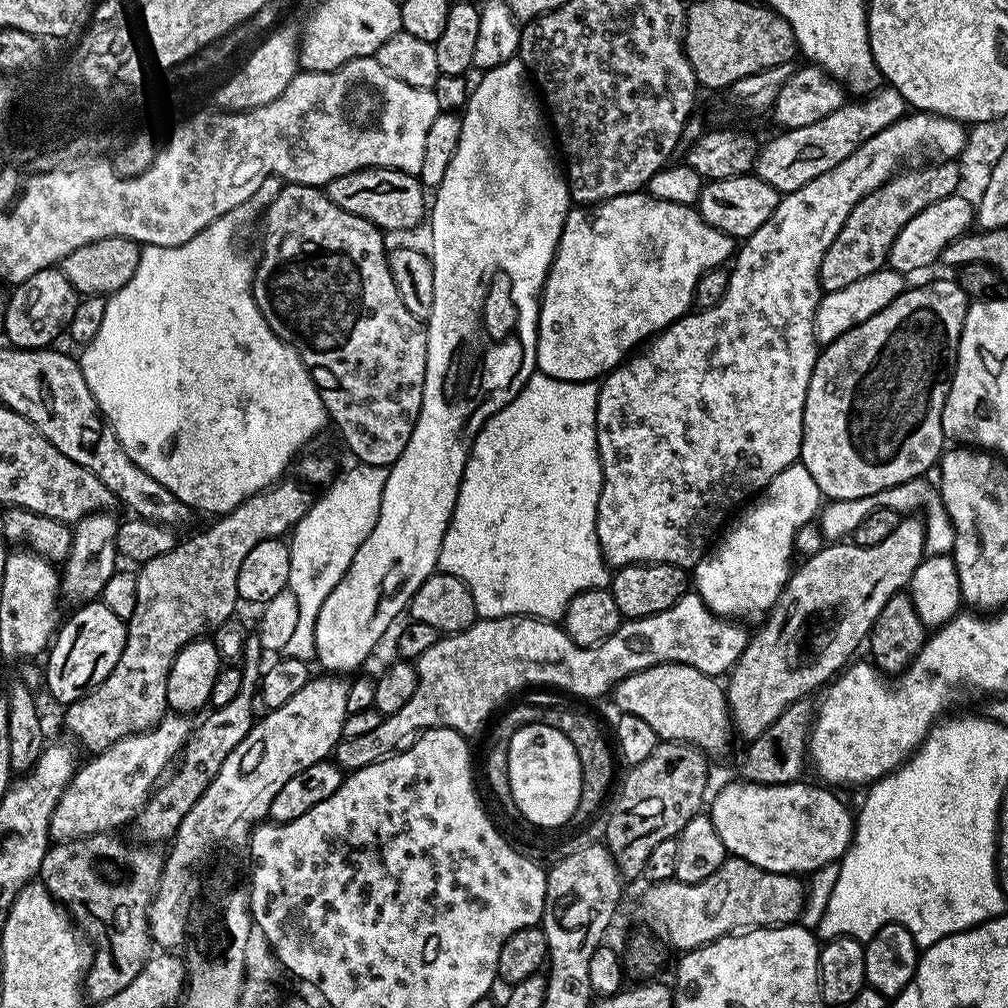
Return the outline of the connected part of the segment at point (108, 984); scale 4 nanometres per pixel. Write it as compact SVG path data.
M106 831L53 843L42 858L38 873L39 883L46 886L48 893L75 921L92 949L92 965L84 973L82 991L93 1002L114 998L114 994L126 990L126 986L130 986L130 982L138 978L154 952L152 931L148 929L148 908L164 869L164 856L156 853L155 847L145 846L140 842L127 844L122 837L116 835L120 834Z

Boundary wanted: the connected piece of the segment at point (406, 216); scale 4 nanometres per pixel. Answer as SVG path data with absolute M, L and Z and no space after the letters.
M363 168L350 174L342 174L331 180L326 186L326 191L334 206L342 206L342 210L350 210L350 214L366 218L388 234L408 232L426 220L424 185L417 177L399 172L396 168Z

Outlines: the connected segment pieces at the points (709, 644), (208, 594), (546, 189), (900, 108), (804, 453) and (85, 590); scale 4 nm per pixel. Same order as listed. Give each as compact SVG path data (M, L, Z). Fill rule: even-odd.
M685 594L678 602L674 602L674 606L670 606L670 610L662 610L662 614L637 620L624 620L620 628L614 630L614 634L610 634L610 638L606 638L595 648L578 646L563 627L547 620L538 620L530 616L503 616L500 620L477 619L476 623L464 632L441 635L440 640L434 642L430 650L426 650L426 654L422 654L414 661L418 674L418 690L414 690L414 698L410 698L410 702L406 702L406 706L402 706L398 714L383 717L378 730L372 730L354 739L343 737L336 745L335 763L339 765L341 771L355 772L395 753L398 746L426 731L427 728L449 728L461 732L466 738L472 738L472 735L487 722L488 715L511 692L516 692L519 688L528 688L531 684L561 688L572 696L607 697L616 684L622 682L622 678L630 678L630 674L659 664L685 664L694 666L694 670L702 670L702 674L707 676L723 677L731 673L732 667L738 662L750 639L749 629L744 629L740 624L743 623L716 615L702 602L702 598L695 594Z
M281 479L275 486L263 488L261 492L246 497L236 508L213 519L216 521L205 532L196 532L185 544L184 541L177 543L166 554L158 554L158 558L150 558L150 562L139 565L136 572L138 603L134 605L134 614L126 621L128 637L122 650L122 658L118 658L118 666L110 670L108 677L94 691L63 709L64 724L69 732L67 735L81 749L84 747L88 754L105 752L122 738L147 732L166 715L169 711L166 682L174 658L193 640L212 634L208 632L222 627L231 618L232 611L240 600L238 570L242 567L246 554L250 554L250 550L254 550L258 542L283 537L283 532L292 530L313 504L314 496L308 493L307 486L295 484L288 479Z
M517 58L517 59L515 59L515 60L511 60L511 61L510 61L510 62L502 62L502 66L494 66L494 67L493 67L493 68L489 68L489 69L487 69L487 71L485 71L485 72L484 72L484 73L483 73L483 75L481 75L481 76L484 76L484 77L482 77L482 78L481 78L481 80L480 80L480 81L478 81L478 82L477 82L477 84L474 84L474 87L473 87L473 88L472 88L472 89L471 89L471 92L470 92L470 95L469 95L469 97L468 97L468 103L467 103L467 104L465 104L465 105L464 105L464 107L463 107L463 109L462 109L462 138L458 138L458 150L454 150L454 158L450 158L450 167L448 167L448 168L447 168L447 169L446 169L446 178L442 178L442 182L441 182L441 183L440 183L440 187L439 187L439 188L437 188L437 189L435 189L435 192L434 192L434 196L436 196L436 201L434 201L434 202L433 202L433 204L432 204L432 201L431 201L431 204L430 204L430 224L431 224L431 220L432 220L432 248L431 248L431 247L430 247L430 255L431 255L431 258L432 258L432 265L433 265L433 266L434 266L434 306L433 306L433 307L432 307L432 309L431 309L431 310L430 310L430 314L429 314L429 315L428 315L428 317L426 317L426 327L427 327L427 329L428 329L428 345L427 345L427 346L426 346L426 382L425 382L425 383L424 383L424 389L423 389L423 390L422 390L422 410L421 410L421 411L420 411L420 413L419 413L419 414L418 414L418 422L417 422L417 423L416 423L416 425L415 425L415 426L414 426L414 434L410 434L410 442L406 442L406 450L402 450L402 454L401 454L401 455L400 455L400 456L399 456L399 457L398 457L398 458L397 458L397 459L396 459L396 461L394 461L394 462L393 462L393 463L392 463L392 464L391 464L391 466L390 466L390 467L389 467L389 468L388 468L388 477L387 477L387 478L386 478L386 486L385 486L385 489L384 489L384 490L383 490L383 492L382 492L382 498L381 498L381 510L379 510L379 512L378 512L378 520L377 520L377 522L376 522L376 523L375 523L375 525L374 525L374 530L372 530L372 531L371 531L371 532L370 532L370 536L369 536L369 537L368 537L368 538L366 538L366 540L365 540L365 541L364 541L364 542L363 542L363 544L362 544L362 546L359 546L359 548L358 548L358 552L357 552L357 554L355 554L355 556L354 556L354 560L353 560L353 561L352 561L352 562L350 562L350 564L349 564L349 568L348 568L348 569L347 569L347 570L345 570L345 574L344 574L344 577L342 577L342 578L341 578L341 581L340 581L340 582L338 582L338 584L337 584L337 585L336 585L336 586L335 586L335 587L334 587L334 590L332 590L332 591L331 591L331 592L330 592L330 596L329 596L329 597L328 597L328 598L326 598L326 600L325 600L325 602L324 602L324 603L322 603L322 606L321 606L321 609L320 609L320 611L318 611L318 618L317 618L317 624L316 624L316 625L315 625L315 626L314 626L314 646L315 646L315 647L316 647L316 655L315 655L315 659L316 659L316 660L317 660L317 661L319 661L319 660L320 660L320 664L321 664L321 666L322 666L322 667L324 667L324 668L321 668L321 669L323 669L323 671L324 671L324 672L325 672L325 673L328 673L328 674L348 674L348 673L344 673L344 672L352 672L352 671L353 671L353 672L352 672L352 673L355 673L355 672L356 672L356 671L357 671L357 670L360 670L360 669L356 669L356 670L355 670L355 668L360 668L360 667L362 667L362 666L363 666L363 664L364 664L364 659L366 659L366 658L367 658L367 656L368 656L368 655L370 655L370 654L371 654L371 652L372 652L372 651L374 651L374 650L375 650L375 648L376 648L376 647L378 647L378 646L379 646L379 644L380 644L380 639L382 639L382 638L383 638L383 636L384 636L384 635L386 635L386 634L387 634L387 632L388 632L388 627L390 627L390 626L391 626L391 624L392 624L392 623L394 623L394 622L395 622L395 620L396 620L396 619L398 619L398 618L399 618L399 616L400 616L400 615L401 615L401 616L402 616L402 617L403 617L403 616L404 616L404 615L405 615L405 612L406 612L406 609L407 609L407 606L408 606L408 603L410 603L410 602L411 602L411 600L412 600L412 595L413 595L413 594L415 594L415 593L416 593L416 591L417 591L417 590L418 590L418 586L422 586L422 582L426 582L426 578L427 578L427 577L428 577L428 576L431 576L431 575L432 575L432 573L433 573L433 572L435 572L435 571L437 571L437 568L438 568L438 565L439 565L439 563L440 563L440 551L441 551L441 550L442 550L442 538L443 538L443 537L444 537L444 535L445 535L445 534L446 534L446 530L447 530L447 529L448 529L448 527L449 527L449 526L450 526L450 518L451 518L451 517L452 517L452 515L453 515L453 514L454 514L454 506L455 506L455 505L456 505L456 503L457 503L457 502L458 502L458 490L459 490L459 489L460 489L460 483L461 483L461 482L462 482L462 474L463 474L463 473L464 473L464 471L465 471L465 470L466 470L466 462L467 462L467 461L468 461L468 451L469 451L469 450L470 450L470 449L472 449L472 440L473 440L473 438L475 438L475 437L476 437L476 435L477 435L477 434L478 434L478 433L479 433L479 432L480 432L480 431L481 431L481 430L482 430L482 426L483 426L483 425L484 425L484 424L485 424L485 423L486 423L486 421L488 421L488 420L489 420L489 418L491 418L491 417L492 417L492 416L493 416L493 415L494 415L494 414L498 414L498 410L502 410L502 406L506 406L506 405L507 405L507 404L509 404L509 403L510 403L510 402L511 402L511 400L513 400L513 398L515 398L515 397L516 397L516 395L518 395L518 393L519 393L519 392L520 392L520 391L521 391L521 390L523 390L523 388L524 388L524 387L526 387L526 385L527 385L527 384L528 384L528 380L529 380L529 378L531 378L531 376L532 376L532 373L533 373L533 372L535 372L535 371L537 371L537 367L536 367L536 339L537 339L537 338L538 338L538 318L539 318L539 317L540 317L540 293L541 293L541 292L543 292L543 290L544 290L544 279L546 279L546 277L548 277L548 271L549 271L549 270L550 270L550 266L551 266L551 265L552 265L552 260L553 260L553 259L554 259L554 257L556 257L556 247L557 247L557 246L558 246L558 242L559 242L559 241L560 241L560 235L561 235L561 234L562 234L562 226L563 226L563 225L564 225L564 223L565 223L565 222L566 222L566 218L567 218L567 217L568 217L568 213L569 213L569 211L570 211L570 197L569 197L569 194L568 194L568 181L567 181L567 179L565 179L565 177L564 177L564 176L563 176L563 175L562 175L562 168L561 168L561 165L560 165L560 168L559 168L559 166L558 166L558 165L556 165L556 160L555 160L555 158L554 158L554 157L552 157L552 152L551 152L551 150L550 150L550 149L548 149L548 136L549 136L549 140L550 140L550 124L549 124L549 121L548 121L548 120L547 120L547 119L546 119L546 112L545 112L545 109L544 109L544 108L543 108L543 107L542 107L542 100L541 100L541 97L540 97L540 96L539 96L539 95L538 95L538 92L537 92L537 89L536 89L536 88L535 88L535 87L532 87L532 86L530 86L530 73L529 73L529 71L528 71L528 69L527 69L527 68L525 68L525 67L524 67L524 63L522 63L522 62L521 62L521 60L519 60L519 59L518 59L518 58Z
M882 86L857 100L860 101L846 102L821 121L812 122L809 126L785 129L773 140L765 139L760 145L754 174L766 182L766 186L774 186L774 190L781 194L798 190L806 182L833 169L874 134L900 120L908 110L905 99L891 86Z
M955 279L932 280L929 284L920 284L917 288L905 287L904 292L885 309L879 310L873 317L866 319L861 324L846 330L838 338L819 349L816 365L810 374L810 386L806 390L806 406L804 407L804 433L800 447L799 463L810 470L810 478L818 486L821 497L829 501L834 500L859 500L875 498L878 493L887 488L898 486L902 482L921 479L925 474L937 467L938 461L946 448L946 437L942 430L942 410L948 397L948 387L952 384L952 372L956 368L956 355L964 329L964 319L968 313L970 301L962 286Z
M111 511L91 512L86 518L77 520L72 528L70 554L62 561L60 572L60 595L72 606L79 606L95 601L102 594L106 582L118 570L116 539L120 529L120 520L112 517Z

